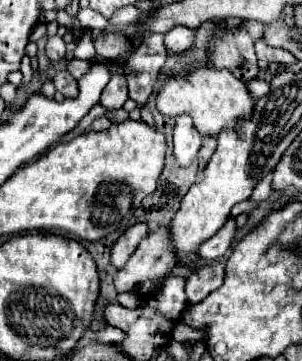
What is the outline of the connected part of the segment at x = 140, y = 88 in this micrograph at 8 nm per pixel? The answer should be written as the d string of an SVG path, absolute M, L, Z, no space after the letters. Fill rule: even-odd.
M149 34L125 62L123 72L129 84L129 98L135 100L137 106L143 106L151 96L165 60L167 50L163 46L161 34Z

